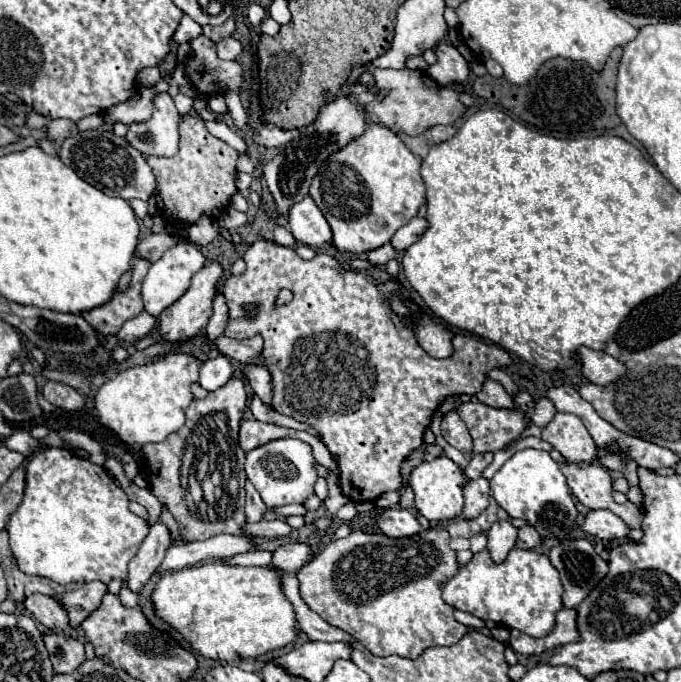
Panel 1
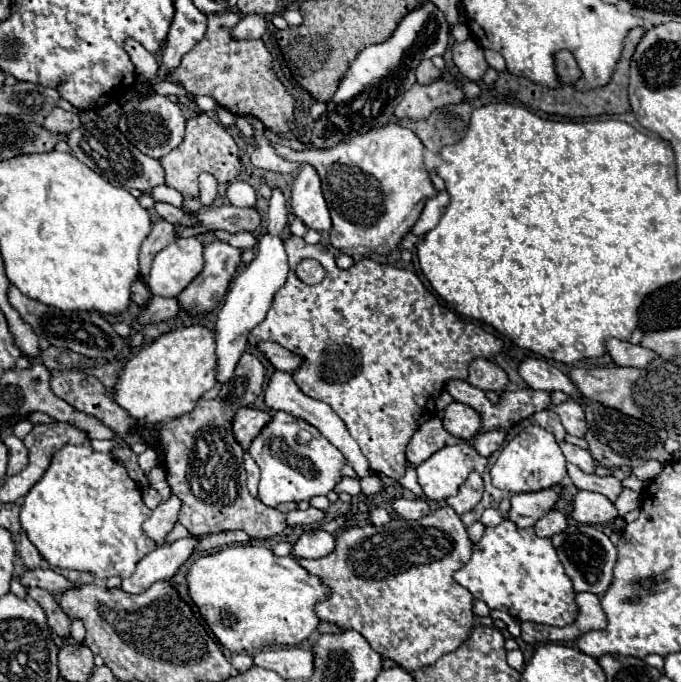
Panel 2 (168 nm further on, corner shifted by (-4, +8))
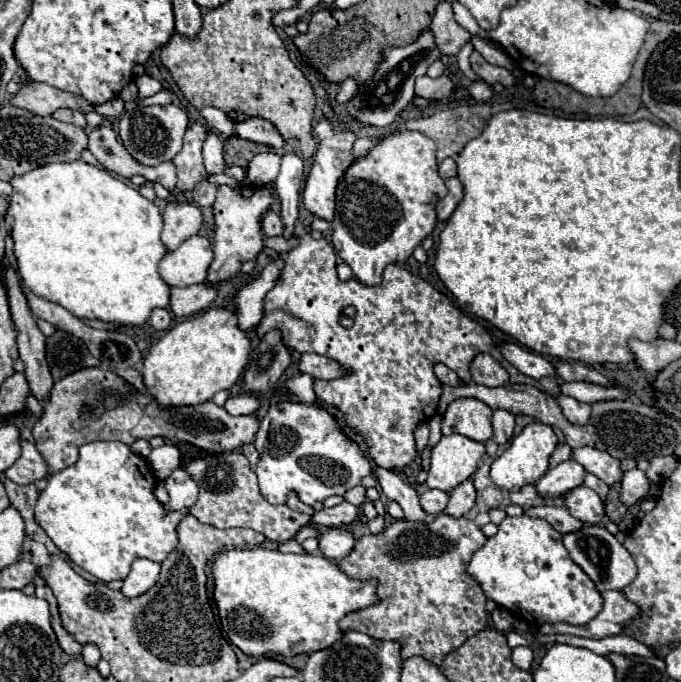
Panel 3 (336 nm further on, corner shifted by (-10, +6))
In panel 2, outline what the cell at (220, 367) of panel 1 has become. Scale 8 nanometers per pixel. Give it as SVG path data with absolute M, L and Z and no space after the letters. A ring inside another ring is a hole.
M274 187L272 197L270 197L270 207L268 207L268 227L266 233L258 241L258 255L254 261L234 279L232 289L228 291L224 305L218 313L216 321L216 355L218 355L218 383L226 383L234 375L234 367L240 359L240 355L246 349L248 343L248 333L264 321L268 307L272 303L274 293L284 285L286 275L288 275L288 259L282 243L282 233L284 227L288 225L288 209L286 209L286 197L284 193Z

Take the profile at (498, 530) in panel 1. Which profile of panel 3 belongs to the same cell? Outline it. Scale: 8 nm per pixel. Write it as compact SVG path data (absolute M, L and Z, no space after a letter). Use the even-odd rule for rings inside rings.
M574 459L562 461L554 469L550 469L542 479L536 481L538 495L544 497L544 499L564 497L568 491L582 485L584 475L586 475L584 467L580 463L576 463Z

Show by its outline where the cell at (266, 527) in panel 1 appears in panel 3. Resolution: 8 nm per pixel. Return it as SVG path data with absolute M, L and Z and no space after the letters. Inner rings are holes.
M340 503L336 507L330 507L330 509L320 509L312 515L312 525L316 527L340 527L340 525L348 525L352 521L356 521L358 517L358 507L352 505L352 503Z

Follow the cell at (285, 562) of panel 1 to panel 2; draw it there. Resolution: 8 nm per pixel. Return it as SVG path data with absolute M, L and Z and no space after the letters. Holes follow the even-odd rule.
M312 529L312 531L304 531L300 535L300 539L294 543L294 557L306 557L306 559L318 559L318 557L326 557L334 551L336 547L336 537L320 531L320 529Z

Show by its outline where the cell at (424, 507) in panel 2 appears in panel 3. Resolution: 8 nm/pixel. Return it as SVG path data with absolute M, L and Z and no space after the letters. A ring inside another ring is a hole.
M430 489L424 495L420 495L420 505L430 515L442 513L444 507L446 507L446 501L448 501L448 493L438 491L438 489Z

